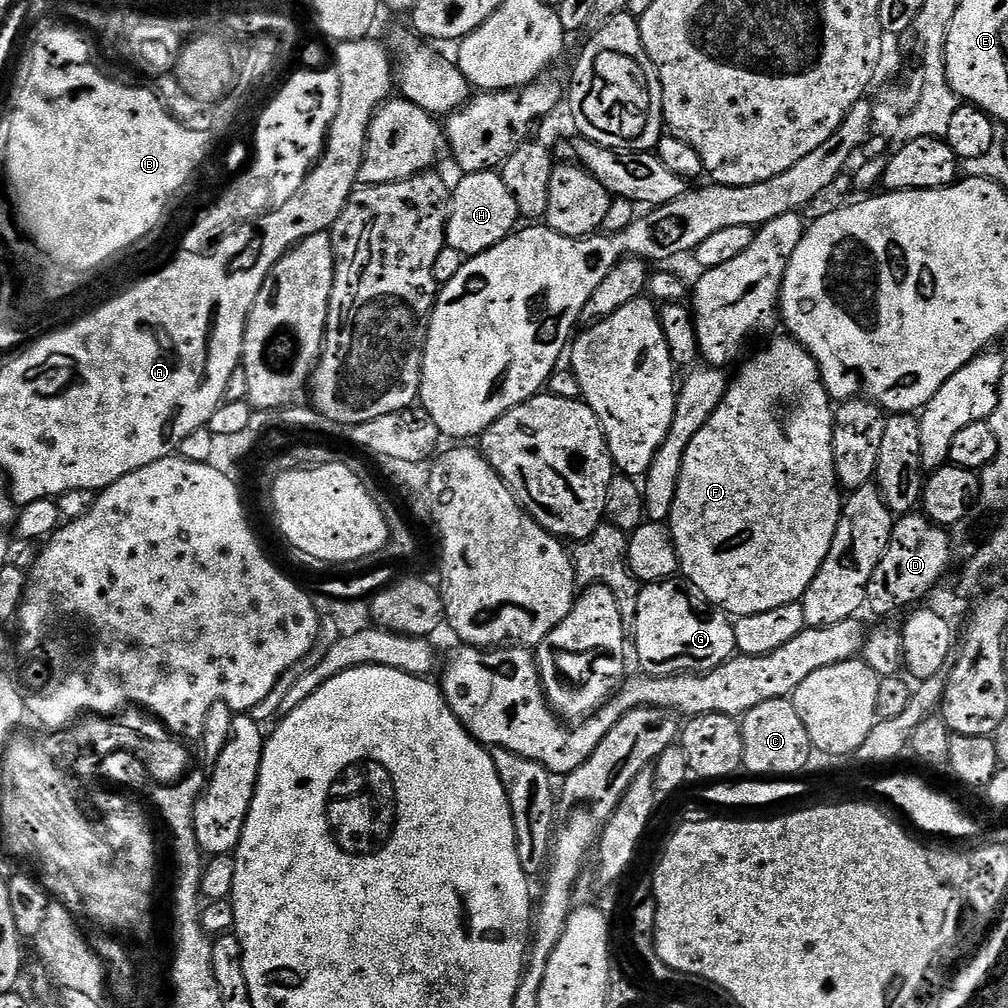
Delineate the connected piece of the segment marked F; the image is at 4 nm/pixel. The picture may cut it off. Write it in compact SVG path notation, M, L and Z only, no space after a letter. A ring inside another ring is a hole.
M794 338L792 344L777 345L777 349L769 352L770 358L766 358L754 370L745 373L745 377L735 377L729 383L728 392L722 398L721 404L710 414L709 420L698 430L698 434L695 434L693 441L686 448L670 519L672 541L680 555L680 572L683 579L698 586L698 590L702 590L702 594L711 604L715 604L733 618L746 614L762 614L762 610L774 610L774 606L803 601L804 591L810 586L810 582L814 582L822 562L826 562L826 554L830 554L842 511L842 489L840 479L836 476L834 460L834 401L820 378L820 367L816 365L813 356ZM780 404L792 404L784 424L780 421Z

